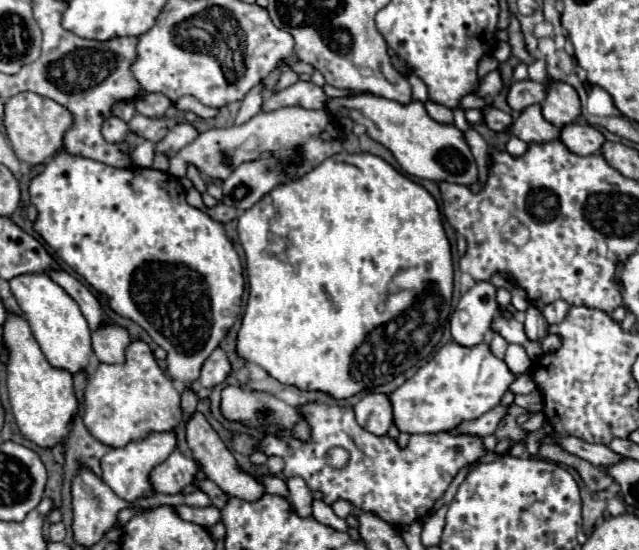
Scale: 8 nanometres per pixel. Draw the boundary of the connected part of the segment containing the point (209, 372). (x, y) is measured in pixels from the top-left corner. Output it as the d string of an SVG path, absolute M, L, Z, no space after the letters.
M218 347L210 357L208 361L204 363L202 367L202 375L200 375L200 383L204 387L214 387L214 385L220 385L226 381L226 377L232 373L232 365L226 357L226 353Z

